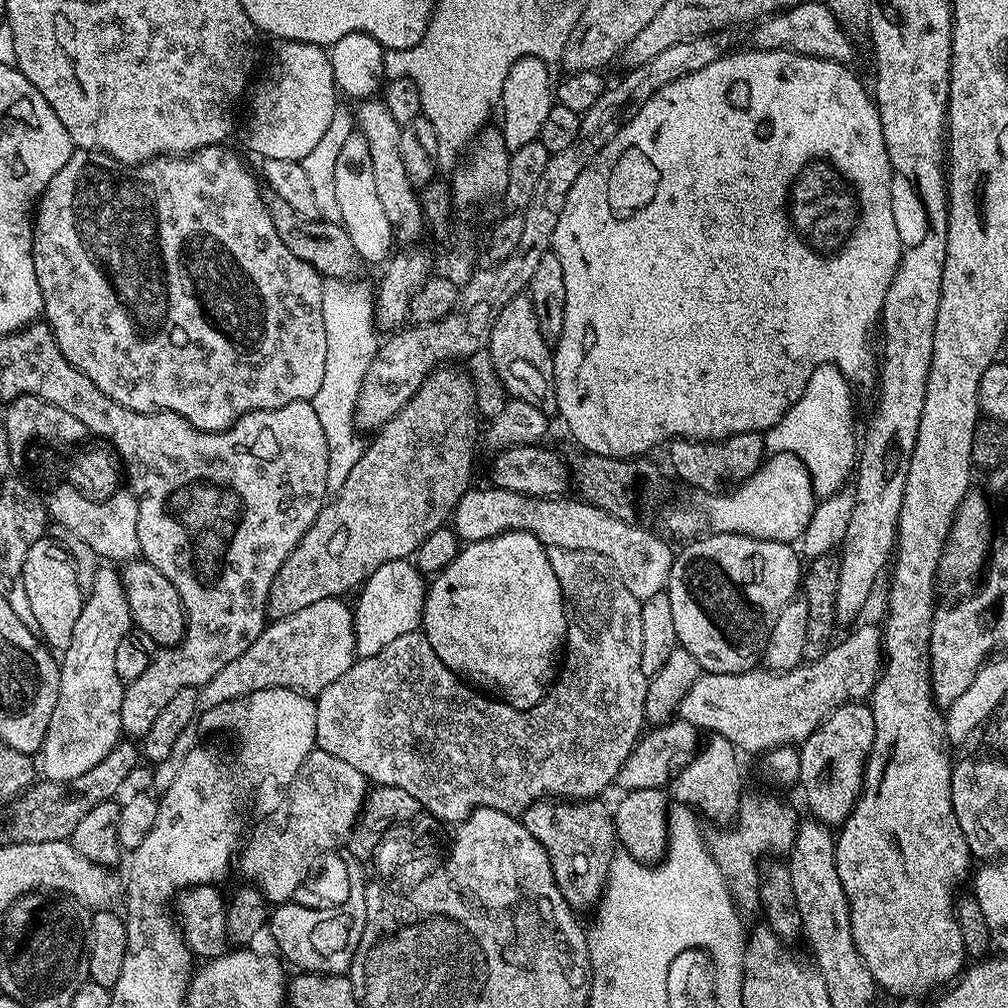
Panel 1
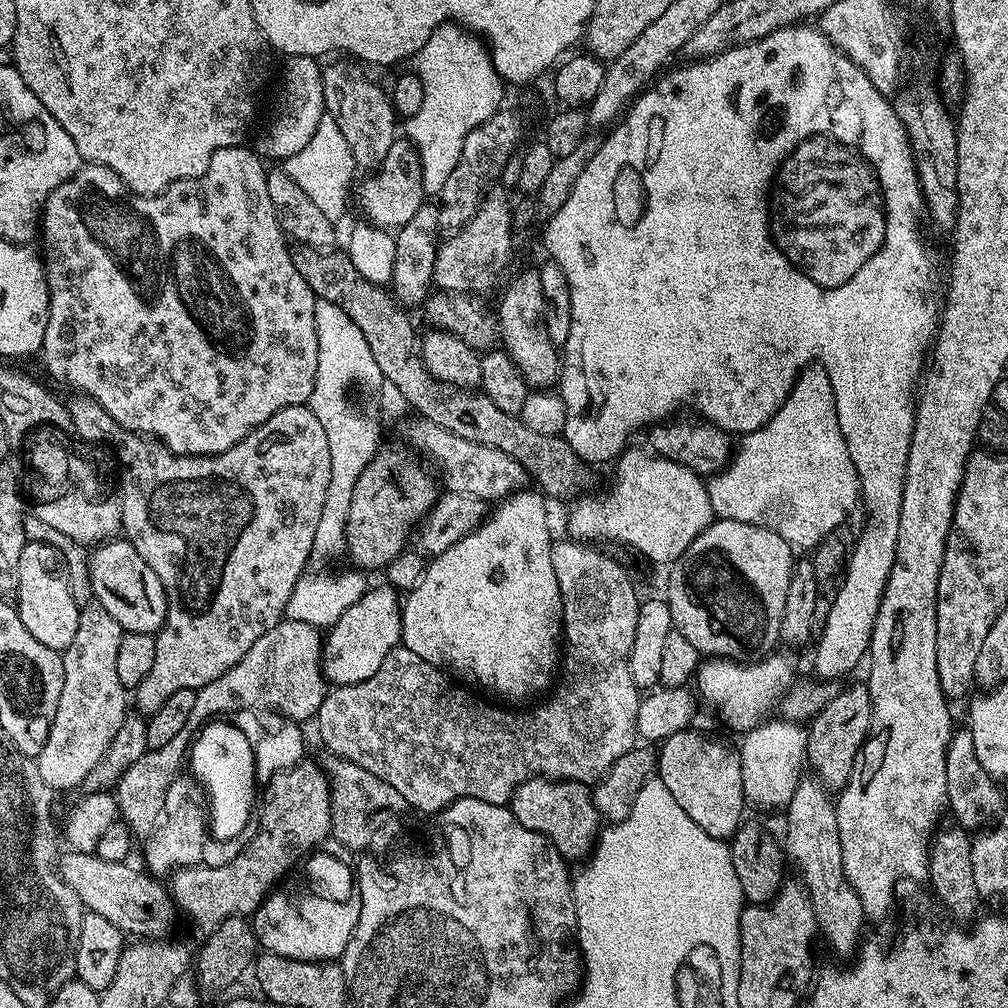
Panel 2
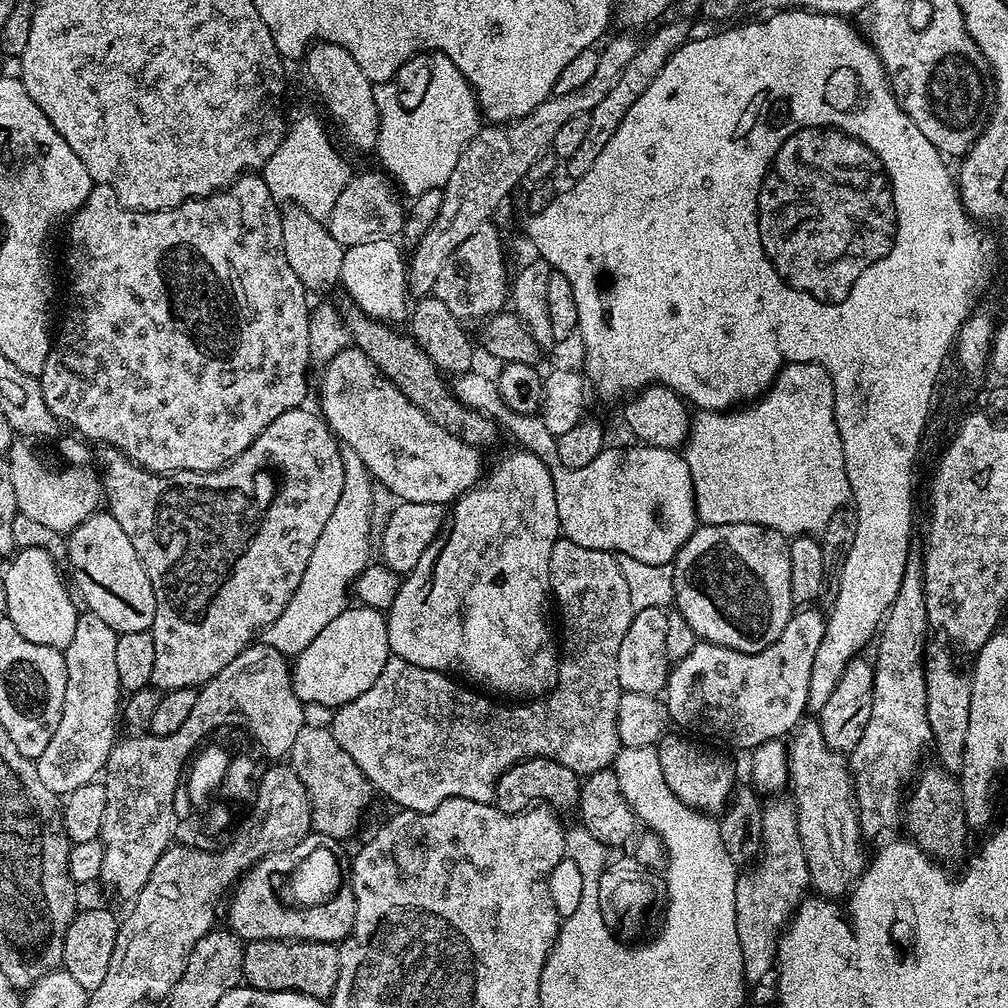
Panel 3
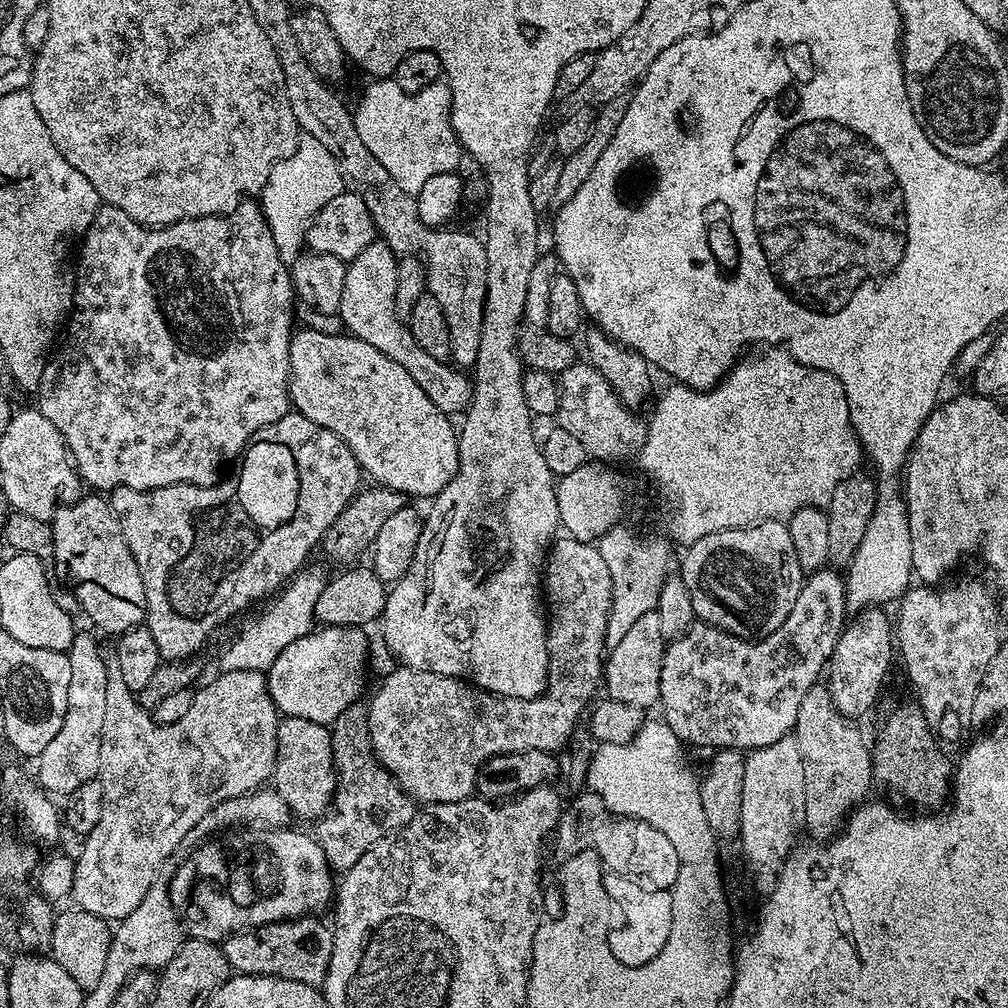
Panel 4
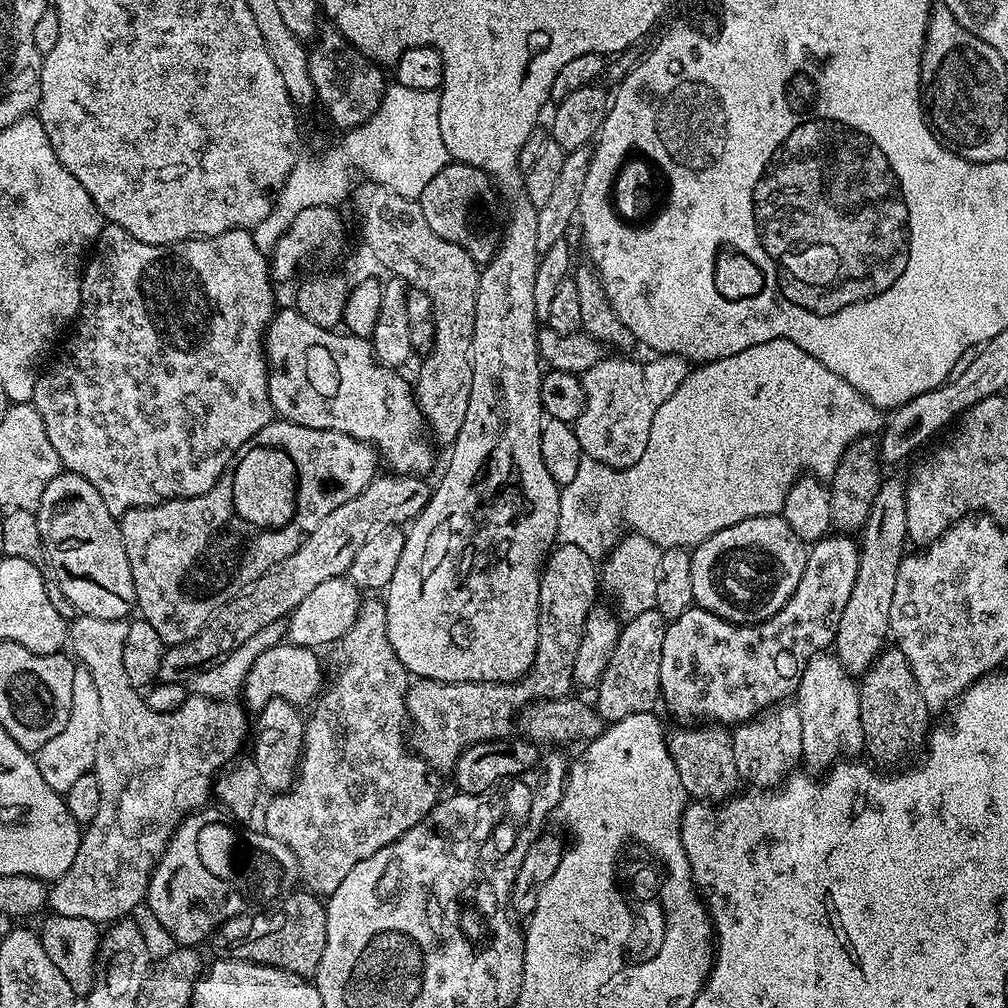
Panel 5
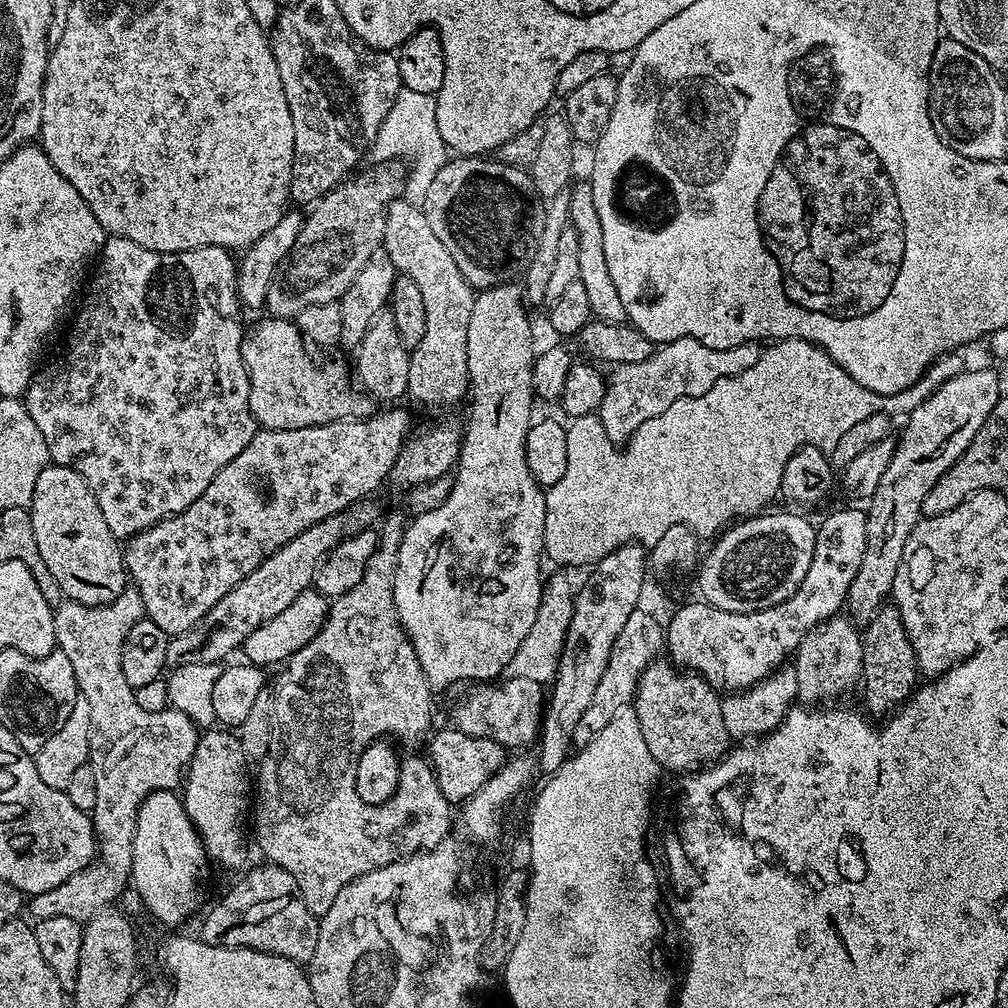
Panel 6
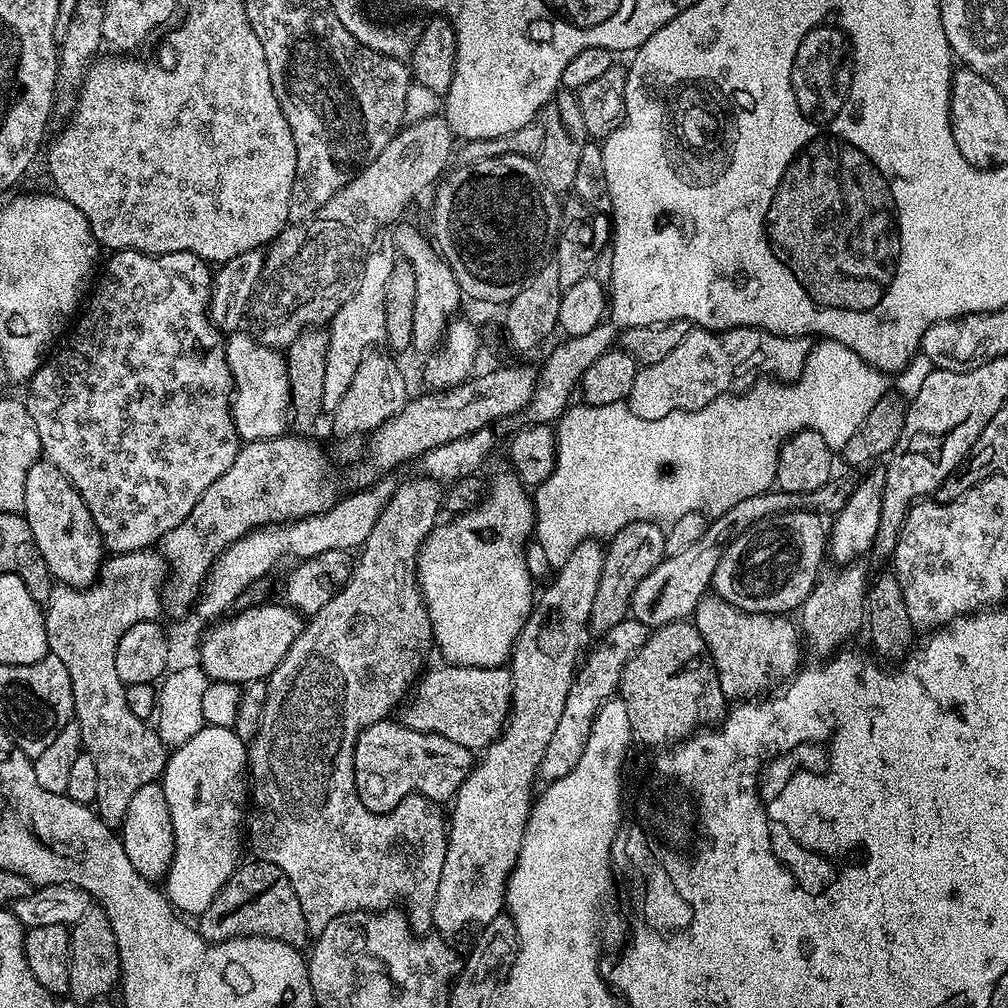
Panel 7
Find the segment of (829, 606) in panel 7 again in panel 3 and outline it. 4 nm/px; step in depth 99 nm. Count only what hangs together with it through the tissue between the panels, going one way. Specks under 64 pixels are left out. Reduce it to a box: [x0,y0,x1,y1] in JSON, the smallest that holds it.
[787,719,866,898]

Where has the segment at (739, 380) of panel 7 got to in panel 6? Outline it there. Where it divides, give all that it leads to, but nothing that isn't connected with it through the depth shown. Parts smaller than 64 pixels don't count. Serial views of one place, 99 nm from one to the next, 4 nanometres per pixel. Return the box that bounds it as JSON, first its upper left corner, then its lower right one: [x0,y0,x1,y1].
[598,336,761,445]

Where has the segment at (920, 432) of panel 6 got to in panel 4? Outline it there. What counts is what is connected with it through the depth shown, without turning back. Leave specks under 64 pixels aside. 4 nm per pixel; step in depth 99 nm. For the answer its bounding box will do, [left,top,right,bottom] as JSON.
[826,607,894,716]

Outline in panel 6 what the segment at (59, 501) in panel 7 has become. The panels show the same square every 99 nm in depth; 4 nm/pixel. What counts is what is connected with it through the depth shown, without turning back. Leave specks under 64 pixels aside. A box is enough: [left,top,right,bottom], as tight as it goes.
[30,463,130,606]

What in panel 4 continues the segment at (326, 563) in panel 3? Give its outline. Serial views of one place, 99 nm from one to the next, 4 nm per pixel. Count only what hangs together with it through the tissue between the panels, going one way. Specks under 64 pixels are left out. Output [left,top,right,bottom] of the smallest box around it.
[219,566,326,672]

